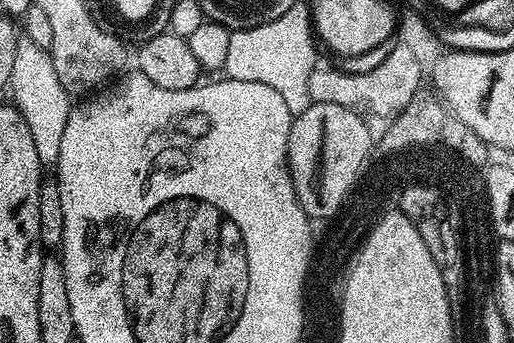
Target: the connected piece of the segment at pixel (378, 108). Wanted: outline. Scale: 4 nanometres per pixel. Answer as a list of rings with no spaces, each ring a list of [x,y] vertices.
[[[392,45],[383,60],[365,72],[343,72],[335,68],[316,67],[309,76],[309,96],[312,102],[341,104],[354,110],[366,110],[385,118],[394,117],[418,95],[425,68],[407,50]]]

